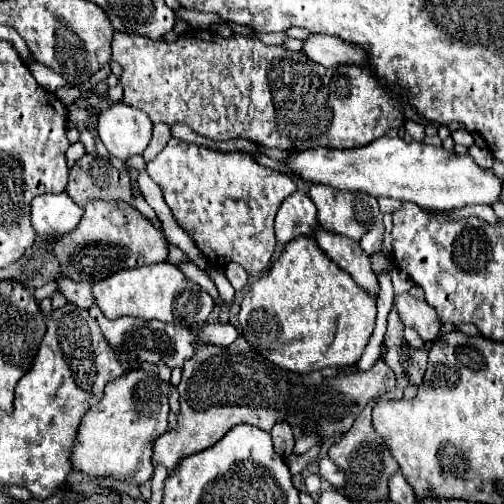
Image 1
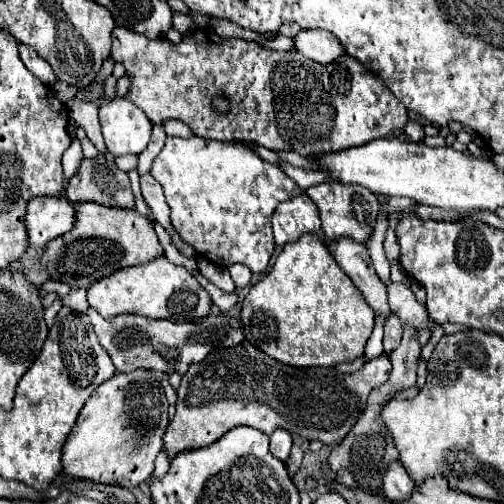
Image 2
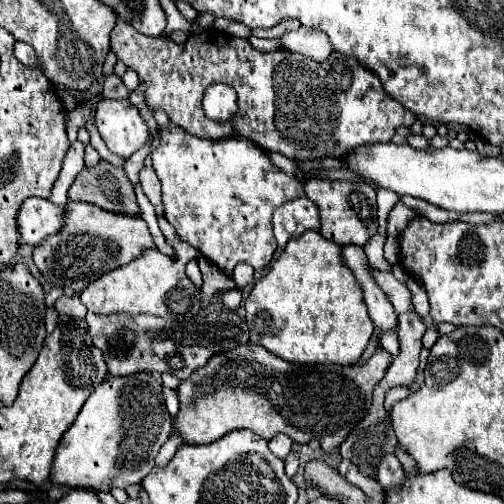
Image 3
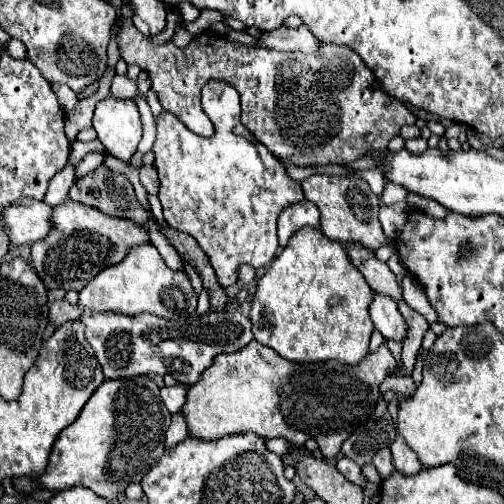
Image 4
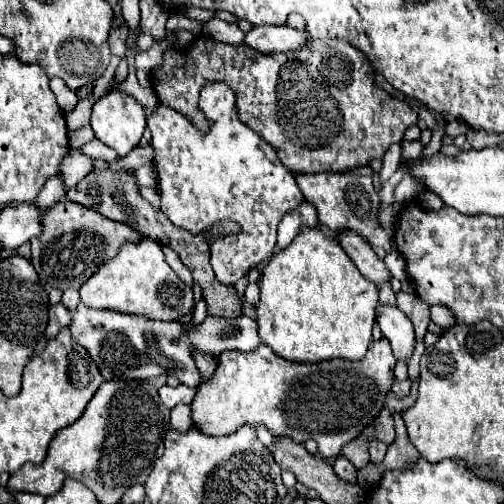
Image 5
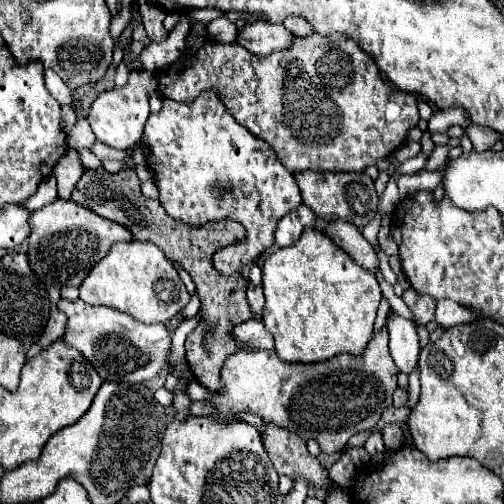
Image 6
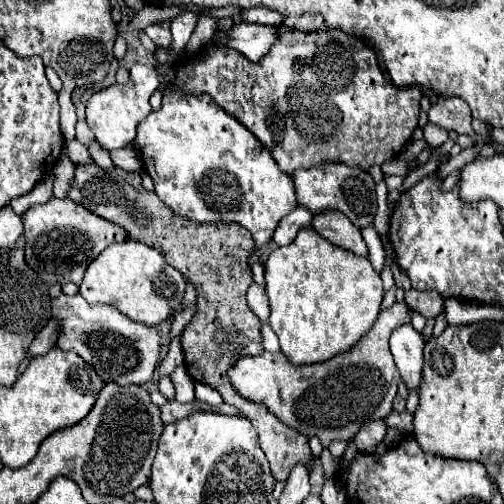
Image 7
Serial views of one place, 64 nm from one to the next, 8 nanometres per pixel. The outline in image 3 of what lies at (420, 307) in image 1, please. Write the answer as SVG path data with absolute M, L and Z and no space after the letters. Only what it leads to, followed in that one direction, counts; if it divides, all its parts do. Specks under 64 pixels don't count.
M374 270L374 276L376 276L376 282L380 282L380 288L388 296L388 300L392 302L396 314L414 312L412 294L410 294L410 290L408 290L406 284L398 282L390 272L378 272L378 270Z

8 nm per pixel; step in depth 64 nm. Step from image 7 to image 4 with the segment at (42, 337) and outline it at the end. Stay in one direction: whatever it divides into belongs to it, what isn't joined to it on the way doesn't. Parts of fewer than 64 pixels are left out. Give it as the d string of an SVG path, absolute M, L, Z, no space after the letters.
M56 300L50 304L50 320L54 326L64 324L66 320L78 320L82 316L82 306L80 304L70 304L68 300Z

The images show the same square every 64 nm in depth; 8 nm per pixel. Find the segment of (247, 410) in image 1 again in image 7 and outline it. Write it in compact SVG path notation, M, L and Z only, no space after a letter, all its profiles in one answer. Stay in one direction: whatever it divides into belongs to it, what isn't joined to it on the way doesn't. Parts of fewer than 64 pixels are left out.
M396 302L378 314L376 324L364 340L360 340L360 344L334 356L332 360L310 366L294 366L288 364L280 352L260 352L256 356L240 356L228 370L228 378L244 400L264 406L280 422L300 434L320 438L324 448L328 448L334 440L348 442L364 424L382 420L392 410L400 374L392 360L388 338L398 324L408 320L408 306L404 302Z

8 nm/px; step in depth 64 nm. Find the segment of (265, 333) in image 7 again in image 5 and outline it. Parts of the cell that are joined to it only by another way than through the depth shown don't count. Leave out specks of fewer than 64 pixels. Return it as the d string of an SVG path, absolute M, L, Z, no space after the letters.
M78 304L76 310L72 310L72 334L74 338L88 348L92 360L98 364L104 380L146 380L152 376L160 374L172 374L176 376L182 384L186 386L198 386L202 380L202 374L196 366L196 356L194 352L200 352L204 356L218 356L220 352L226 350L252 350L256 344L260 344L260 336L256 332L256 320L248 316L238 316L238 318L220 318L220 316L206 316L202 324L188 326L186 322L164 322L164 320L150 320L146 316L130 316L130 314L120 314L114 310L92 310L86 304Z

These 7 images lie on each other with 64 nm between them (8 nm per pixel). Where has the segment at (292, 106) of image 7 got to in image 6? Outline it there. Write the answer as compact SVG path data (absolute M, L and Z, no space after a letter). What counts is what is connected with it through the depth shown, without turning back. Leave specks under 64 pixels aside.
M310 34L306 38L298 38L294 36L294 42L292 42L292 48L288 50L280 50L280 52L274 52L270 56L254 56L252 52L248 50L242 50L240 44L222 44L214 42L204 42L208 46L202 46L202 50L196 52L196 60L192 58L190 60L190 66L180 72L180 70L174 70L176 76L174 80L168 76L168 72L160 72L156 78L158 78L158 92L170 100L178 100L178 102L192 102L202 90L206 88L212 88L216 90L224 102L230 104L230 114L244 126L248 128L250 132L254 132L254 136L258 136L260 140L268 142L274 152L278 154L278 160L284 164L284 168L288 168L290 172L302 172L302 170L314 170L314 172L360 172L360 170L366 170L368 166L376 164L376 160L382 160L386 156L390 156L392 152L398 150L398 146L406 140L406 134L410 128L414 128L420 120L418 116L418 106L416 106L416 96L408 94L408 92L400 92L400 90L394 90L392 86L388 86L382 78L380 78L380 72L374 64L374 60L364 52L360 50L360 46L354 44L354 40L348 40L346 36L340 36L340 34L332 34L332 36L316 36L316 34Z

